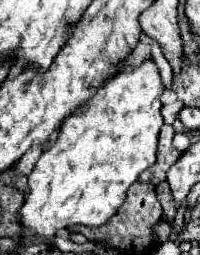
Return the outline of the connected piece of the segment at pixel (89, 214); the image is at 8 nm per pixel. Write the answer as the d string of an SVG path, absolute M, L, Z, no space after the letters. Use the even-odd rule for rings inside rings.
M152 57L138 67L124 69L104 87L100 87L96 91L96 97L92 99L92 105L88 105L84 113L76 113L76 117L68 117L68 121L64 121L64 129L60 129L52 145L40 155L36 167L28 175L30 191L26 193L24 205L20 209L20 223L44 237L54 237L58 229L76 223L88 227L104 225L124 203L128 187L144 169L148 169L156 161L158 133L164 125L164 119L160 115L162 93L164 85Z

